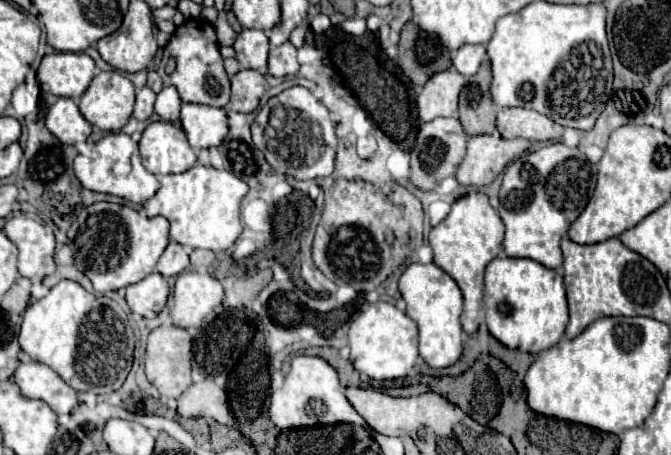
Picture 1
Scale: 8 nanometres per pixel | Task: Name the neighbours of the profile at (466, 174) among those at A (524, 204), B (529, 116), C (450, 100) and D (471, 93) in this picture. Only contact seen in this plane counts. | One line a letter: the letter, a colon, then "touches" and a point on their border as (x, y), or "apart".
A: touches (511, 161)
B: touches (511, 138)
C: apart
D: touches (482, 133)

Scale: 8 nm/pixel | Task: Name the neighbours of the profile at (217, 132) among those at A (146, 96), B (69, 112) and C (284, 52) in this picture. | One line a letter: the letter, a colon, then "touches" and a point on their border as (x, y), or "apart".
A: apart
B: apart
C: apart

